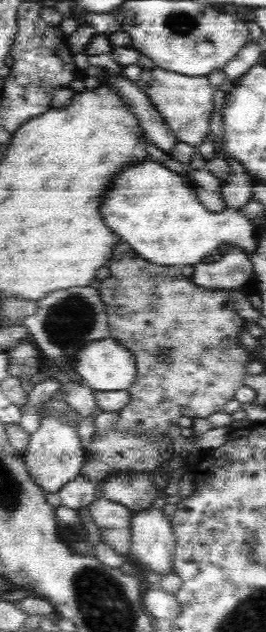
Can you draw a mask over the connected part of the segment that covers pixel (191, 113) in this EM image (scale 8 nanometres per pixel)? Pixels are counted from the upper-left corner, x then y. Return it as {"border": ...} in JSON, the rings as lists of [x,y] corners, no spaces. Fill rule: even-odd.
{"border":[[[154,66],[152,69],[144,69],[139,80],[146,95],[169,127],[175,131],[180,142],[197,148],[203,143],[204,138],[213,137],[209,120],[213,112],[213,93],[216,89],[211,86],[207,75],[189,76]]]}

